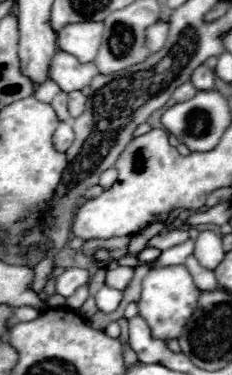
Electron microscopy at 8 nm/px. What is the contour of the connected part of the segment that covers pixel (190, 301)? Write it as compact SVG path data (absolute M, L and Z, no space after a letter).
M184 265L150 269L142 279L142 297L138 301L138 309L140 309L140 315L152 327L152 333L168 341L168 339L180 337L180 331L188 321L188 315L192 315L192 311L196 309L198 295L200 295L200 289L194 285L192 275L188 275L188 269Z

